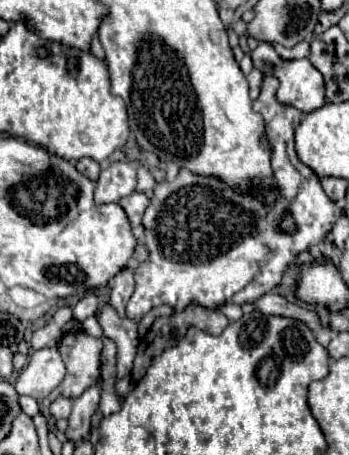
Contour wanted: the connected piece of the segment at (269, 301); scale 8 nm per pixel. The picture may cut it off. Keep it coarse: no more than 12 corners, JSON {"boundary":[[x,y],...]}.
{"boundary":[[279,293],[263,295],[255,307],[307,323],[315,333],[329,329],[315,311],[287,301]]}

